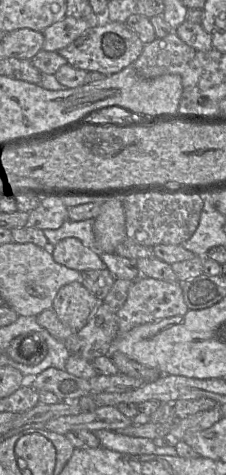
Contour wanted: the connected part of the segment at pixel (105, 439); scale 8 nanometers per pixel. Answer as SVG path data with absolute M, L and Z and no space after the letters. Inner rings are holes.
M102 429L95 432L101 445L107 449L132 454L156 454L156 441L144 437L128 436L117 431Z

